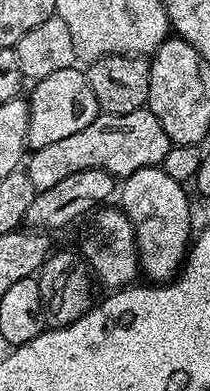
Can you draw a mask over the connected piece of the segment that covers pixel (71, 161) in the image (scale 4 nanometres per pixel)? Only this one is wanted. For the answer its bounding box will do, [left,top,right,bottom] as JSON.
[26,107,172,191]

